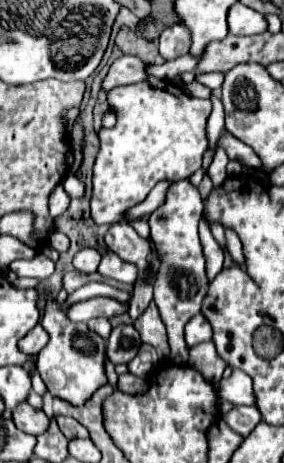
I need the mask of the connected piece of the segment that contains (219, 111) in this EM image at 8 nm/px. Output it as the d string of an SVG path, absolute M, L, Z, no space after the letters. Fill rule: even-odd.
M219 97L211 99L211 103L213 103L213 113L211 113L209 123L207 123L207 137L209 137L209 147L215 149L219 133L223 131L223 105L221 105Z

